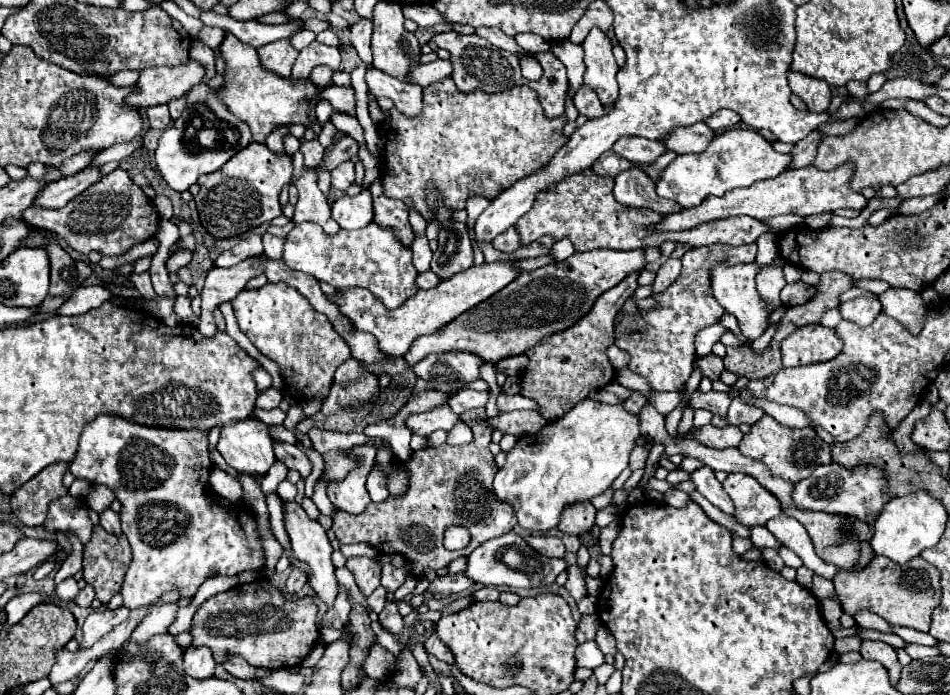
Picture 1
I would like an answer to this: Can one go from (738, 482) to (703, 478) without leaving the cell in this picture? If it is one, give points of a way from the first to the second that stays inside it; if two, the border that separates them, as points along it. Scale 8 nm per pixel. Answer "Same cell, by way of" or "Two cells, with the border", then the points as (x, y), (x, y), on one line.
Two cells, with the border (722, 484), (724, 491), (730, 496), (730, 499), (734, 502), (735, 516)

